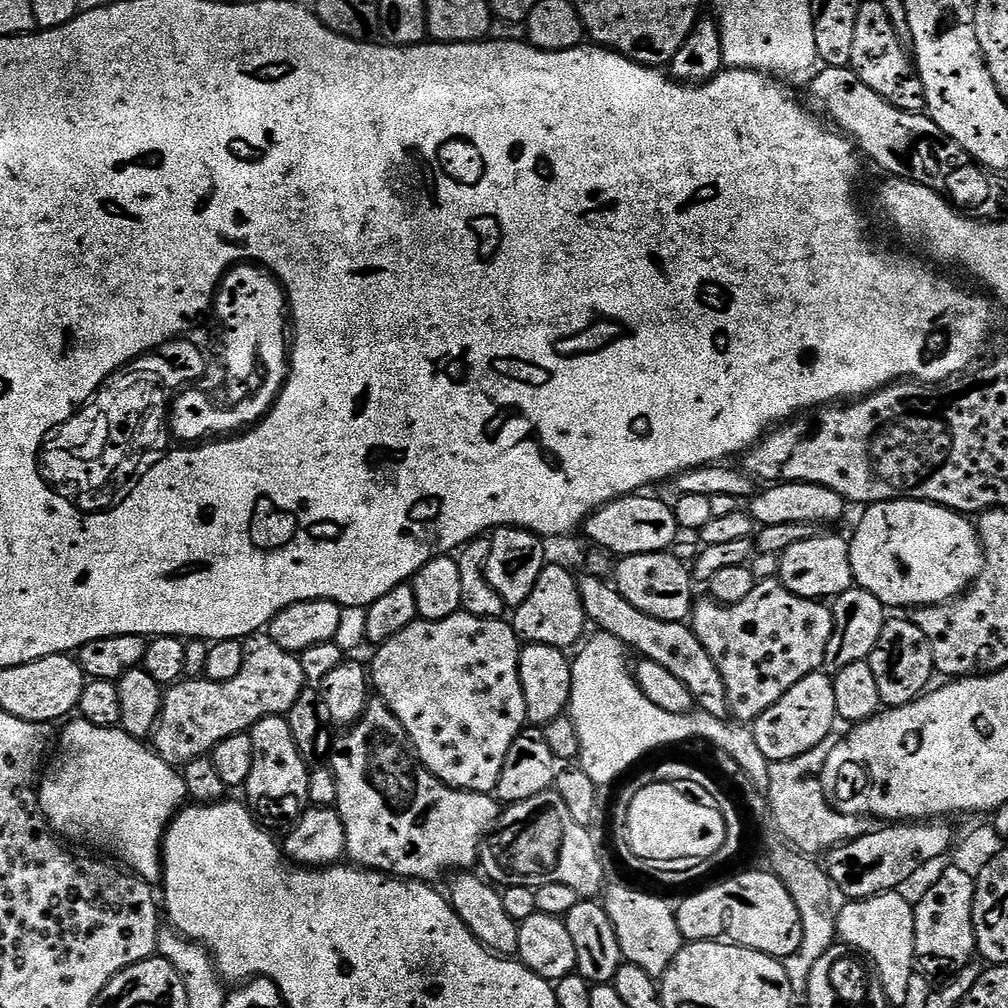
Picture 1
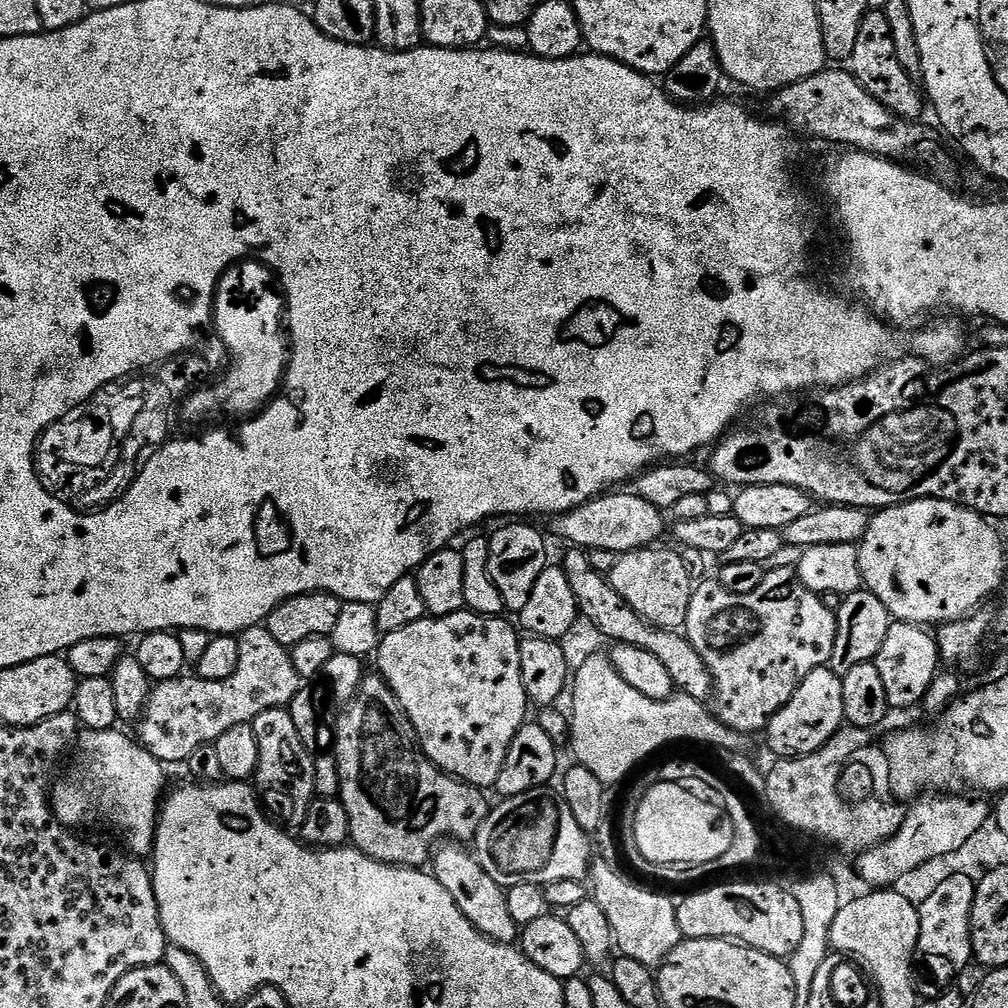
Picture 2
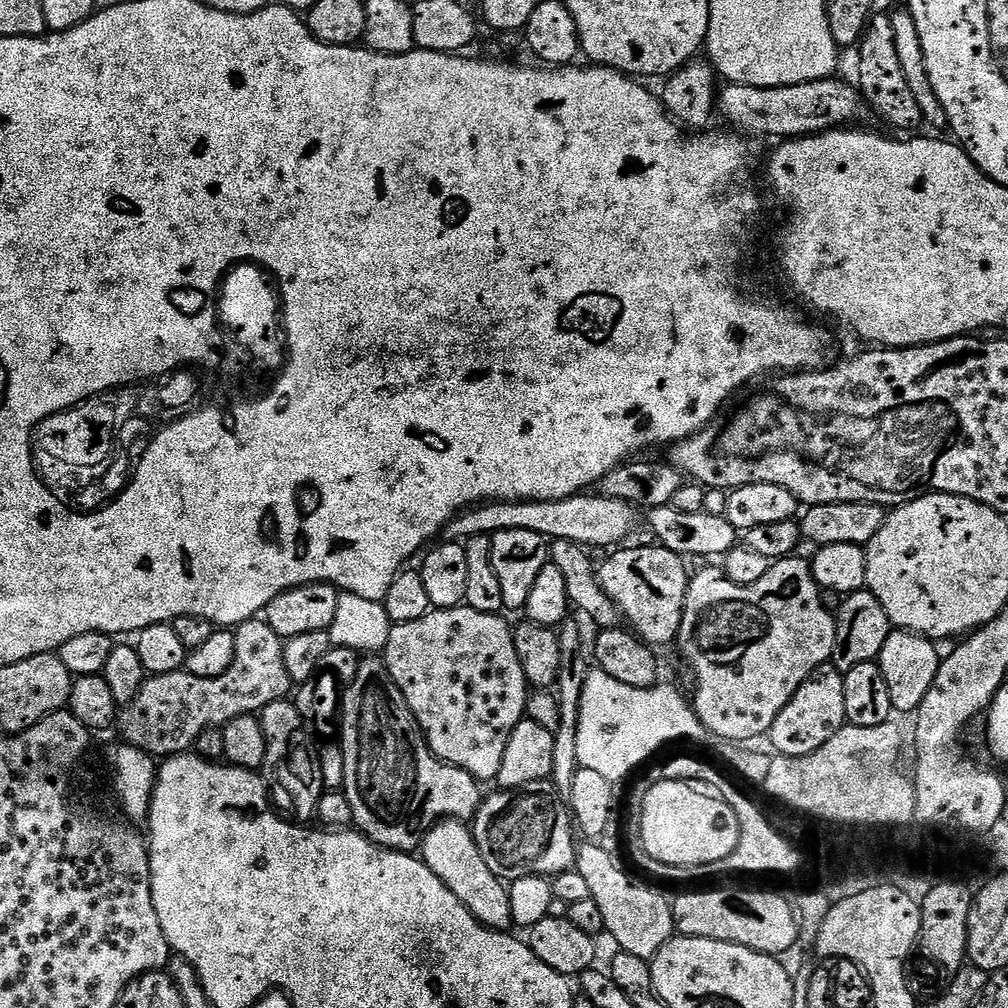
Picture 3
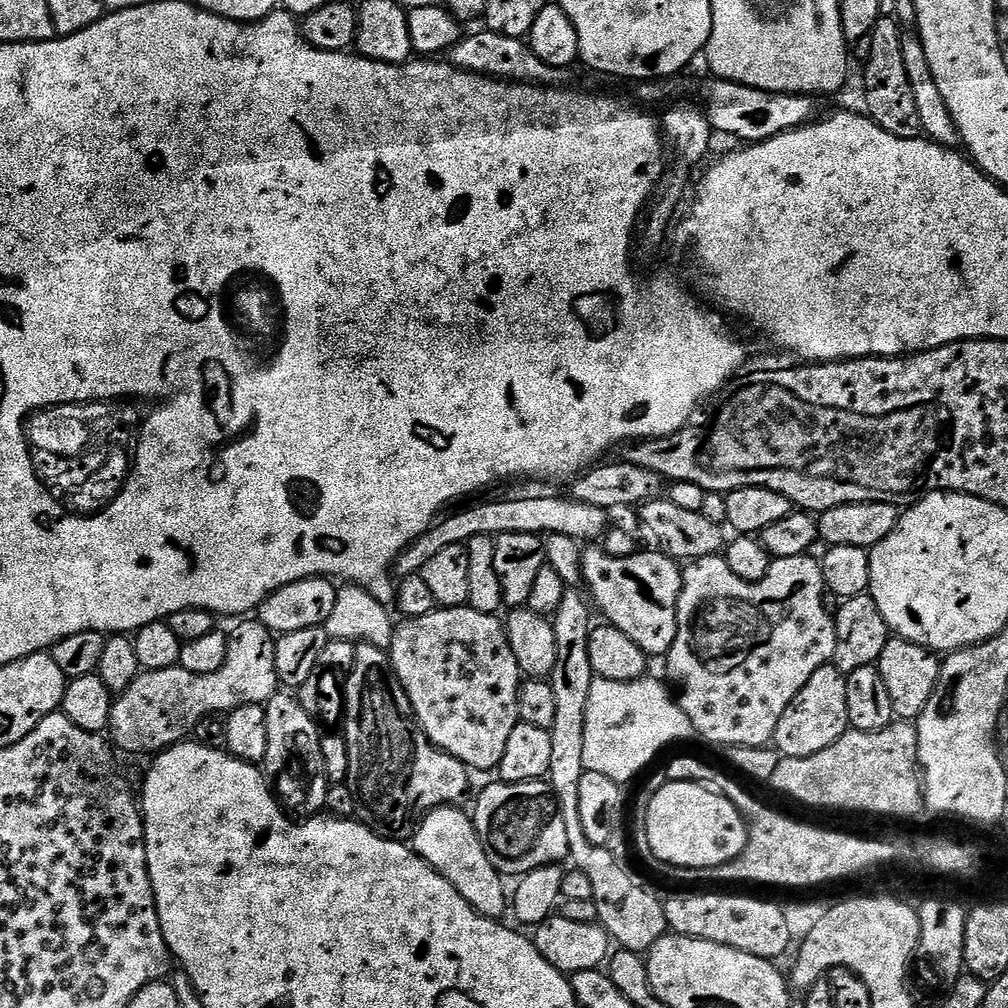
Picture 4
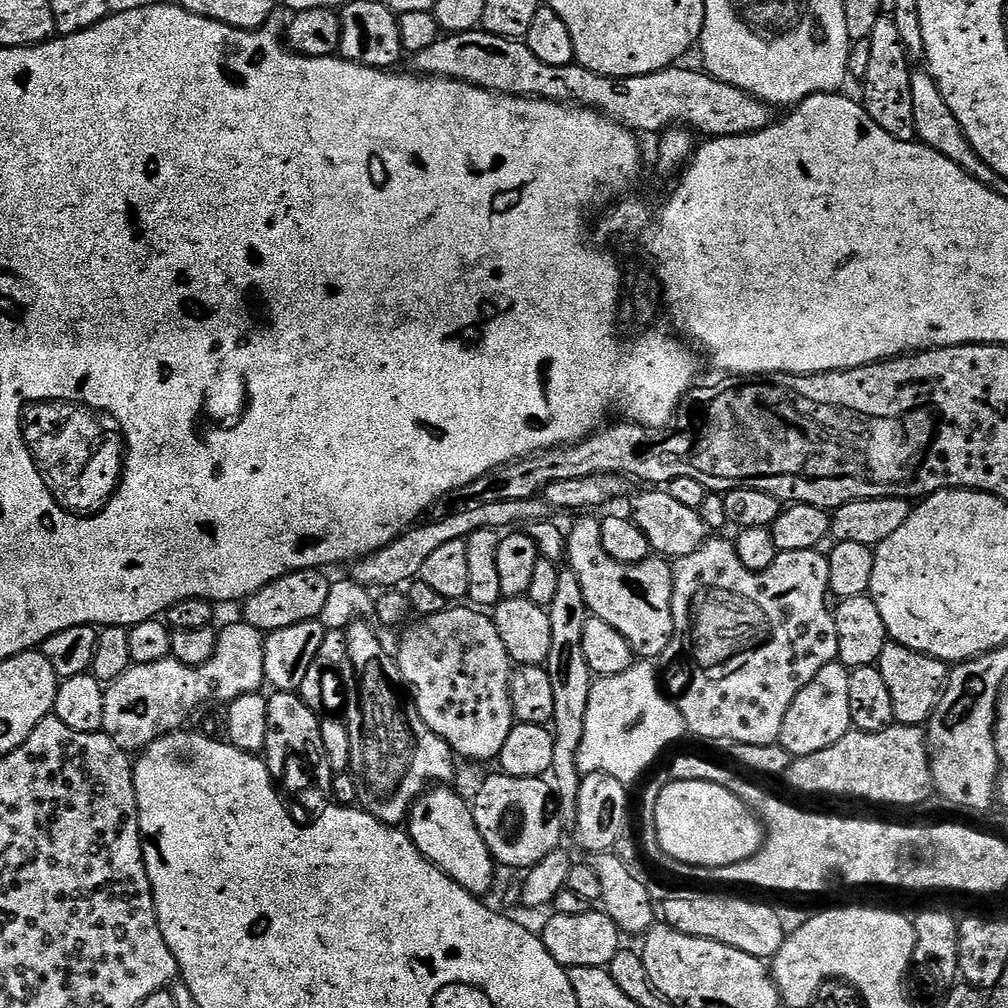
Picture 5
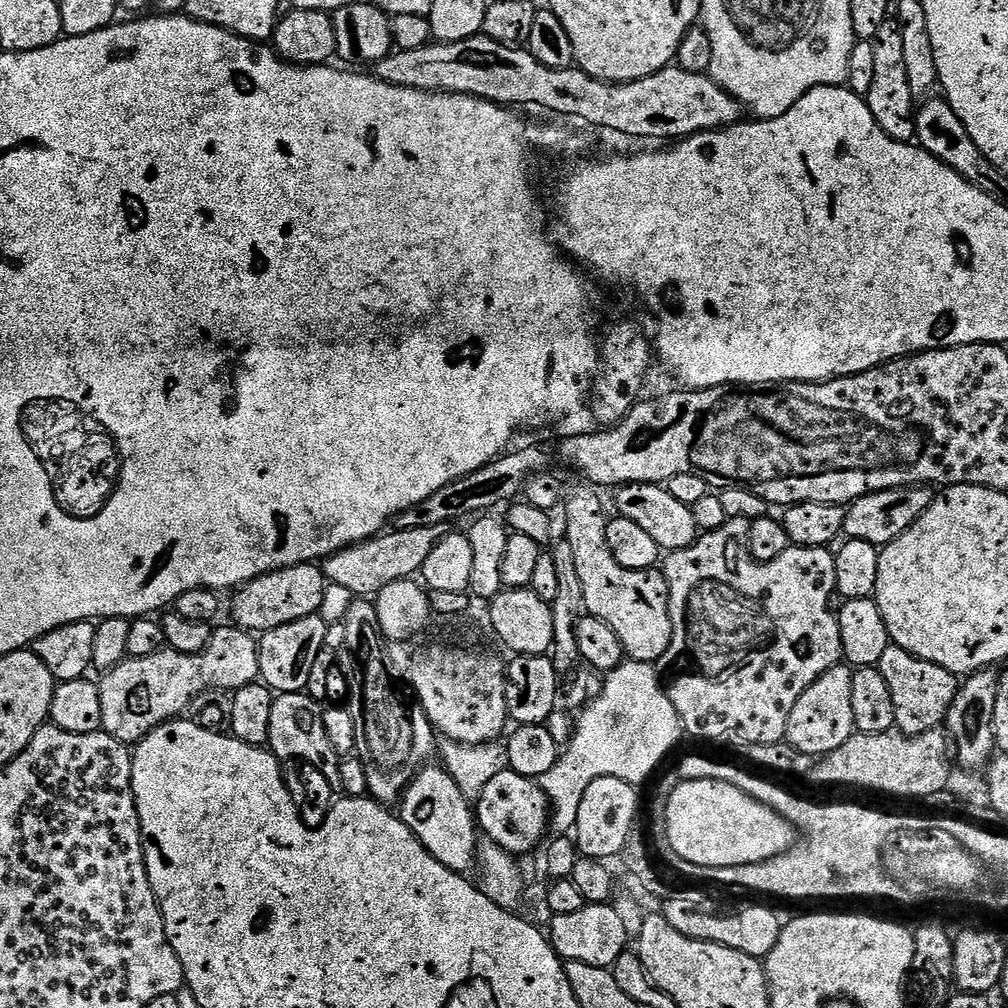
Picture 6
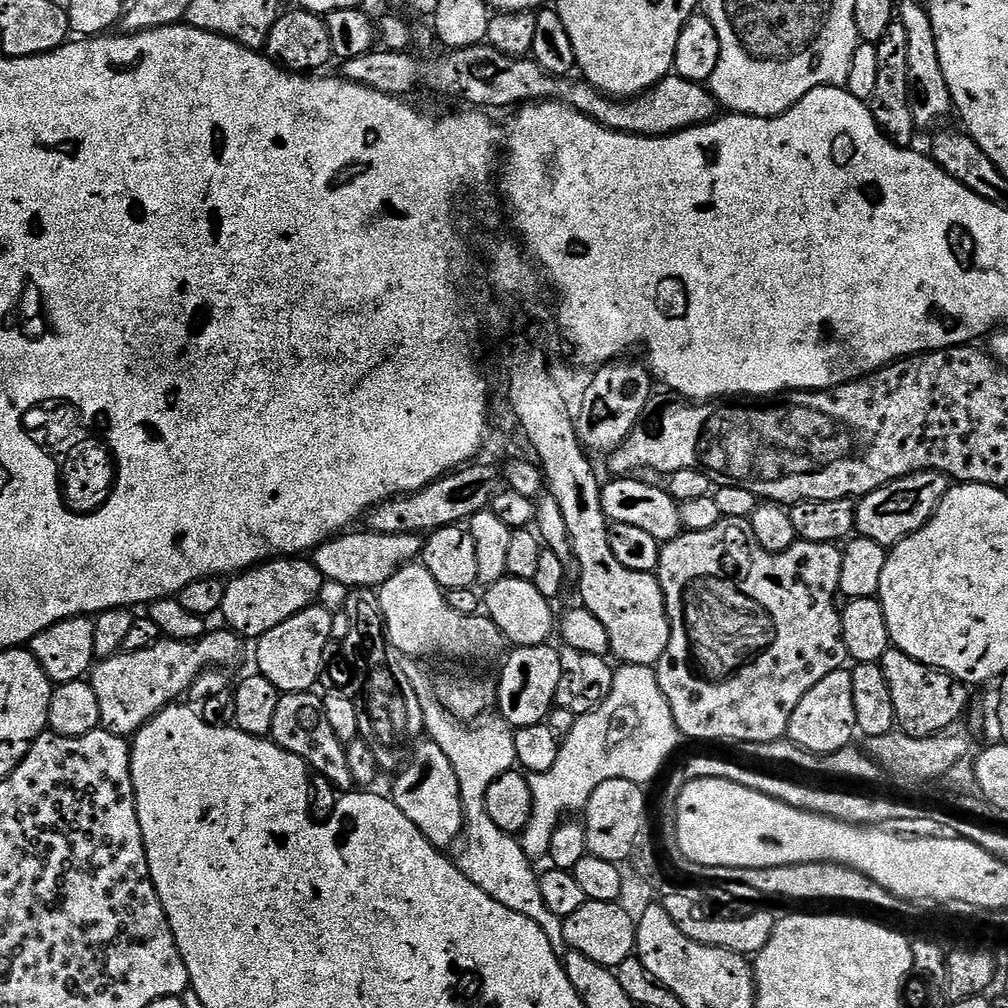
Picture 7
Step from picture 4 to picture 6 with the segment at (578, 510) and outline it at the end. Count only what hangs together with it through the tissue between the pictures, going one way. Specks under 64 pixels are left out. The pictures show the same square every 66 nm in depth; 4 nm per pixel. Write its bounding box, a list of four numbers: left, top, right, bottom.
[322,527,446,598]

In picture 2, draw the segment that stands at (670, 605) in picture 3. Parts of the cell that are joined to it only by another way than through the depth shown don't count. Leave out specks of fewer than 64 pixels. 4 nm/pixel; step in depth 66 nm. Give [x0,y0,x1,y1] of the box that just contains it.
[606,546,694,630]

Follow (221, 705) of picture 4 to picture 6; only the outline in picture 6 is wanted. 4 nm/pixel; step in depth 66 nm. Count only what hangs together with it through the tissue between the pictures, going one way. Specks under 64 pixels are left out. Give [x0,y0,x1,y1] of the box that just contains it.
[99,627,260,746]

